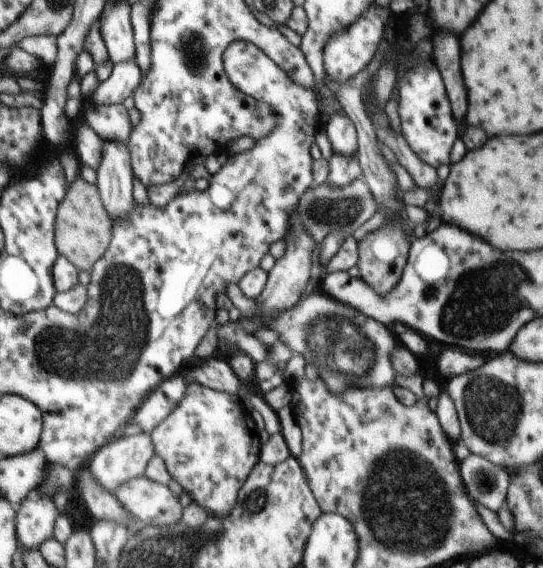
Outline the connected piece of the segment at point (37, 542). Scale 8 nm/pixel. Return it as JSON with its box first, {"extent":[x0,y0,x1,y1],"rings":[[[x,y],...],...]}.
{"extent":[17,490,61,551],"rings":[[[35,490],[18,510],[17,531],[22,549],[41,551],[45,541],[55,539],[59,517],[61,509],[53,498]]]}

